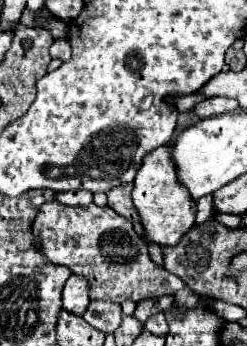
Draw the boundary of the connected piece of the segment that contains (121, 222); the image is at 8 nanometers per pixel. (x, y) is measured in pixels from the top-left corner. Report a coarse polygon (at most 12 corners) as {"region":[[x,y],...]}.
{"region":[[44,203],[42,255],[92,301],[202,299],[110,207]]}

